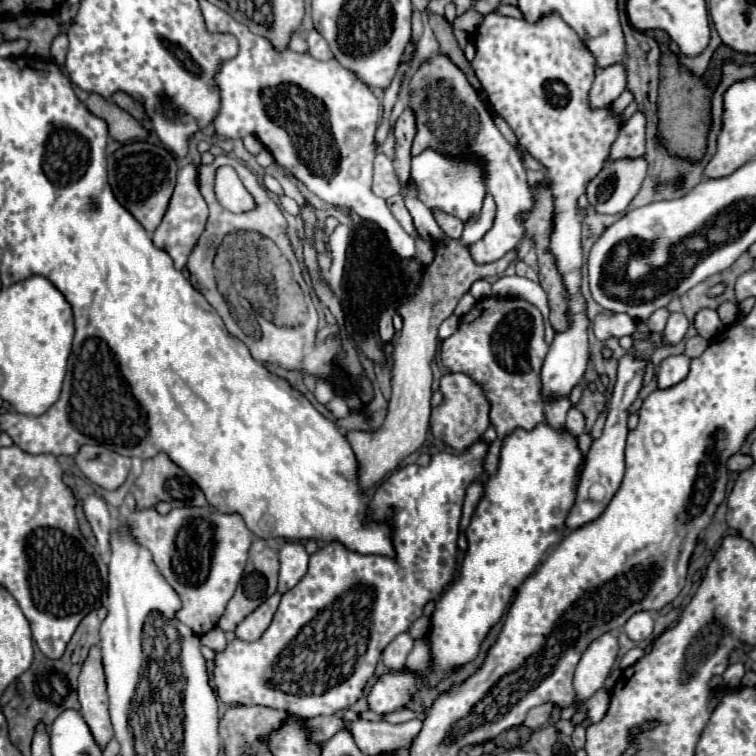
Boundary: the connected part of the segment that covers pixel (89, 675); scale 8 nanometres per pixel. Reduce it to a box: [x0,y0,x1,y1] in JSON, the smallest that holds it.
[78,647,114,749]

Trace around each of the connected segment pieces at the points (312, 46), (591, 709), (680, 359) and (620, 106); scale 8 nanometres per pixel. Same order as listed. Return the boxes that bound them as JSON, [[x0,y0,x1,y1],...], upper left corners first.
[[306,29,332,59],[582,691,610,723],[658,355,690,389],[610,91,634,115]]

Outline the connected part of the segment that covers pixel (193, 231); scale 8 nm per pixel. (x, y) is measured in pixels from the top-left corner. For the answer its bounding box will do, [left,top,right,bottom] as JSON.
[152,165,208,269]

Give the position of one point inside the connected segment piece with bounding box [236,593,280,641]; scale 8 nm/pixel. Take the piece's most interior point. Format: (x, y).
(257, 622)

